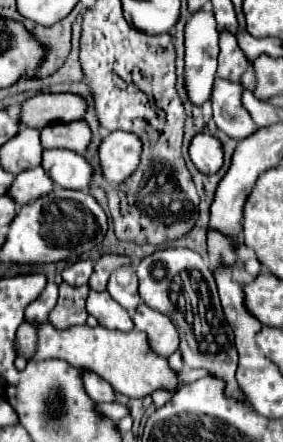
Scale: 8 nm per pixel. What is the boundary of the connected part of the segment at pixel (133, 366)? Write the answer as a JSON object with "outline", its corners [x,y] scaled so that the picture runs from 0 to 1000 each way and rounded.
{"outline":[[[166,724],[166,729],[145,729],[145,733],[117,733],[117,742],[131,747],[131,792],[124,792],[124,801],[110,805],[110,814],[208,810],[208,814],[244,819],[244,824],[265,828],[265,833],[300,833],[300,837],[343,842],[357,855],[371,855],[371,860],[406,878],[406,887],[442,891],[442,896],[456,896],[456,900],[512,900],[512,896],[534,896],[548,882],[625,887],[625,882],[640,878],[633,842],[618,842],[618,837],[597,828],[590,810],[555,805],[555,801],[527,787],[527,774],[512,769],[512,751],[491,751],[491,747],[413,751],[413,747],[378,747],[378,742],[364,742],[364,738],[322,742],[322,738],[307,738],[307,733],[208,747],[208,742],[187,742],[187,733],[173,733],[173,724]]]}

